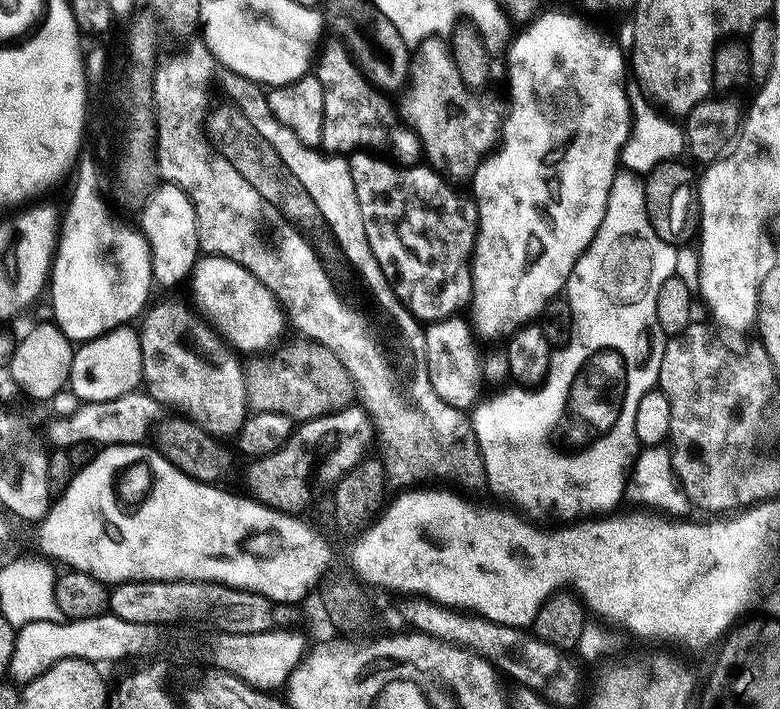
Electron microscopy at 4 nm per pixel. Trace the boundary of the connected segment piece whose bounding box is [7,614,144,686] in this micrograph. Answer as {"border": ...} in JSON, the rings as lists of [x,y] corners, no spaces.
{"border":[[[111,614],[82,617],[80,620],[64,618],[22,624],[16,633],[14,654],[10,654],[7,675],[13,676],[11,679],[17,685],[23,686],[50,670],[50,666],[58,662],[98,658],[106,651],[106,646],[130,646],[135,640],[144,640],[144,628],[130,626],[127,618]]]}

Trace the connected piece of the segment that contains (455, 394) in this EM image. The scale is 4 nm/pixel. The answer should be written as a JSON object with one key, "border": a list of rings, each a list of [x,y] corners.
{"border":[[[463,315],[436,318],[432,325],[424,328],[424,349],[430,374],[430,386],[438,398],[450,406],[469,410],[480,396],[480,387],[484,384],[484,364],[480,361],[480,352],[476,349],[477,337],[474,328]]]}

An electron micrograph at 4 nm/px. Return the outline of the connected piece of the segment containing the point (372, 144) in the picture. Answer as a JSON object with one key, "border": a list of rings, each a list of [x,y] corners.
{"border":[[[332,38],[326,44],[319,49],[314,60],[314,75],[324,88],[324,117],[320,139],[323,151],[328,154],[351,154],[357,150],[371,150],[376,154],[384,154],[389,148],[395,163],[401,166],[419,165],[422,160],[420,139],[402,123],[397,109],[395,112],[388,105],[389,97],[361,72],[352,53],[339,39]]]}

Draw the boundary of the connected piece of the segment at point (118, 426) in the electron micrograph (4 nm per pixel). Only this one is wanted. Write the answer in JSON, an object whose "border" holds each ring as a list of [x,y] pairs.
{"border":[[[147,391],[127,392],[106,402],[81,403],[69,417],[53,419],[46,432],[49,445],[67,450],[75,444],[107,446],[109,444],[142,444],[157,427],[156,419],[162,412],[162,406]]]}

